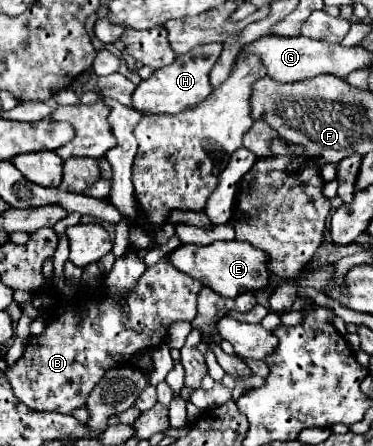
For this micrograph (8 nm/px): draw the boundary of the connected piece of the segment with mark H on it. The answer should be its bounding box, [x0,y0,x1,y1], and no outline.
[132,43,222,115]

